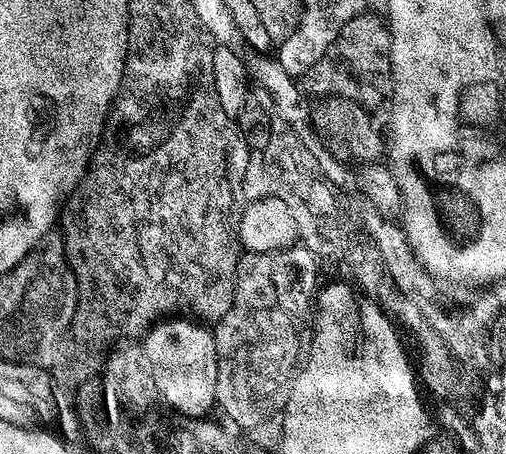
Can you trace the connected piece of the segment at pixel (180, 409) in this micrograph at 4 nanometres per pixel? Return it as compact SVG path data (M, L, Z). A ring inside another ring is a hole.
M160 320L142 335L142 361L151 379L151 385L158 397L163 398L179 414L188 414L188 419L199 420L215 406L215 364L213 361L213 338L202 330L202 325L183 320Z

